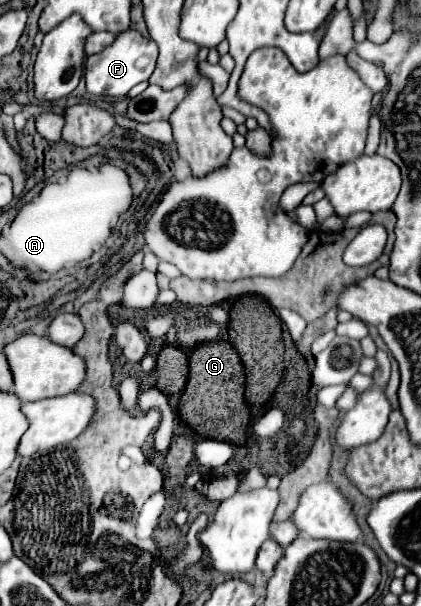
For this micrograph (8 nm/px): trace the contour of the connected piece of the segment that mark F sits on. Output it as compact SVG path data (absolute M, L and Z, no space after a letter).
M125 30L117 36L117 40L101 50L99 54L93 54L85 62L85 82L87 92L93 96L109 96L109 98L123 98L127 92L139 84L149 80L149 76L155 70L157 60L157 44L151 38L141 36L137 30Z

